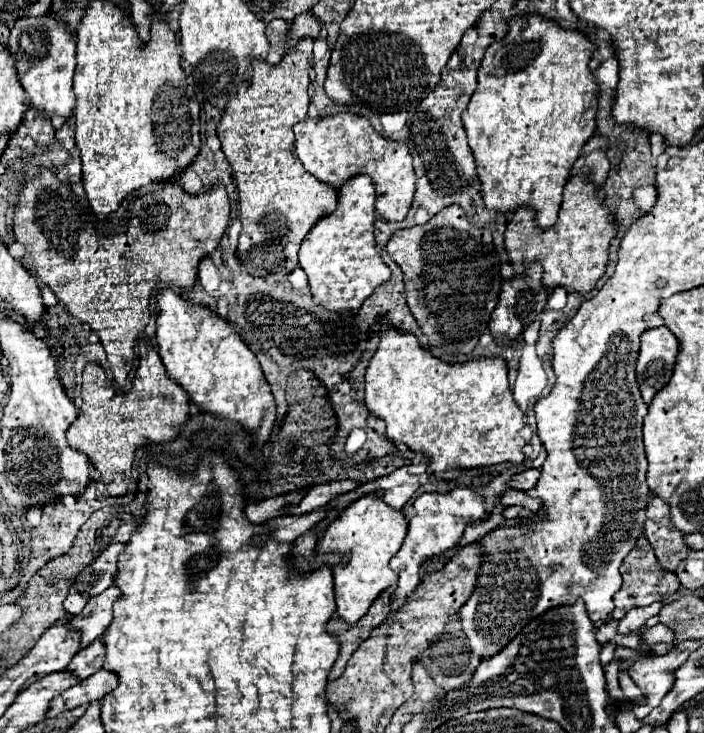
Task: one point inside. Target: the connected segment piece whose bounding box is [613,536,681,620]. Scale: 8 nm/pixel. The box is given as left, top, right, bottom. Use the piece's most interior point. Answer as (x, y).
(644, 581)

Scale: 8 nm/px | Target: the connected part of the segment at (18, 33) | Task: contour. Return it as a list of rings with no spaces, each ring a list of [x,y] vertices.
[[[49,10],[39,18],[35,16],[19,18],[11,28],[7,46],[17,62],[19,80],[31,100],[31,106],[47,116],[63,116],[67,120],[75,110],[75,94],[71,84],[75,72],[77,36],[67,28],[67,24],[59,22]]]

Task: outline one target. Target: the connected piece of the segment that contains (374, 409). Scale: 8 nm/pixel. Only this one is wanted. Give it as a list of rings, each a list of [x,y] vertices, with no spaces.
[[[385,320],[381,342],[365,374],[365,404],[371,414],[385,420],[387,436],[393,442],[403,442],[407,448],[423,452],[429,458],[429,470],[435,476],[445,478],[453,470],[523,462],[525,440],[519,434],[525,426],[523,410],[513,400],[507,380],[507,362],[499,356],[477,358],[463,364],[443,362],[427,352],[415,334],[399,332],[389,320]]]

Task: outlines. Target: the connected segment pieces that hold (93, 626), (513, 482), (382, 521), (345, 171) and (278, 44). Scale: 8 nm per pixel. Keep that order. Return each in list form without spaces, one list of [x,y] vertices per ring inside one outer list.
[[[115,586],[107,588],[103,594],[91,598],[83,612],[73,616],[71,620],[71,630],[77,630],[81,632],[81,648],[87,648],[91,644],[91,640],[103,636],[103,632],[107,630],[111,618],[113,618],[113,612],[111,612],[111,606],[115,604],[115,600],[119,598],[119,590]]]
[[[535,468],[533,470],[523,470],[509,480],[509,486],[515,488],[515,490],[529,490],[537,484],[537,478],[539,478],[539,470],[535,470]]]
[[[371,492],[361,496],[351,506],[347,506],[325,530],[319,540],[317,552],[339,552],[343,554],[341,564],[333,566],[335,576],[335,598],[337,614],[355,624],[373,604],[373,600],[397,582],[399,572],[389,568],[389,560],[397,554],[407,536],[407,516],[405,510],[395,510],[383,502],[381,492]]]
[[[353,112],[305,118],[295,126],[295,150],[303,166],[333,188],[341,188],[347,178],[357,174],[371,176],[375,184],[375,208],[379,216],[389,222],[401,222],[407,216],[415,194],[415,172],[409,148],[405,142],[389,140],[377,134],[367,118]]]
[[[281,18],[271,20],[271,24],[267,24],[267,38],[269,38],[269,44],[271,44],[271,50],[267,54],[267,60],[271,64],[279,64],[281,58],[283,58],[287,28],[289,28],[289,24],[285,20],[281,20]]]

